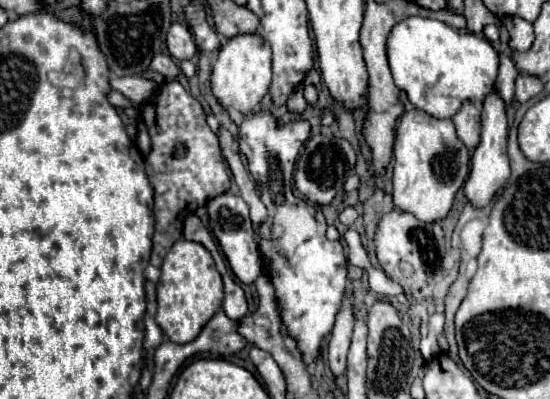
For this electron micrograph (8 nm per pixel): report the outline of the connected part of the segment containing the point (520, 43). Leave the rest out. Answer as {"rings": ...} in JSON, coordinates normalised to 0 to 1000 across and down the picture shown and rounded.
{"rings":[[[920,43],[920,68],[927,78],[927,123],[931,133],[956,133],[971,108],[971,68],[967,58],[945,43]]]}

